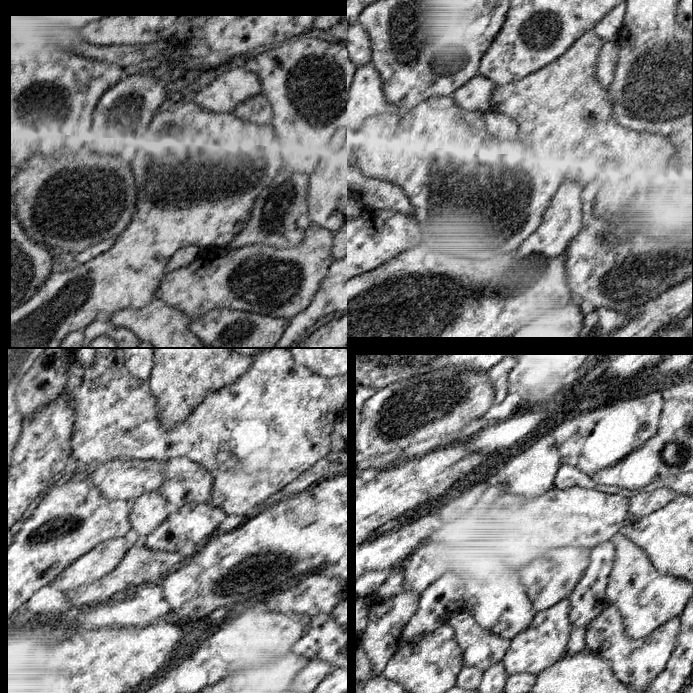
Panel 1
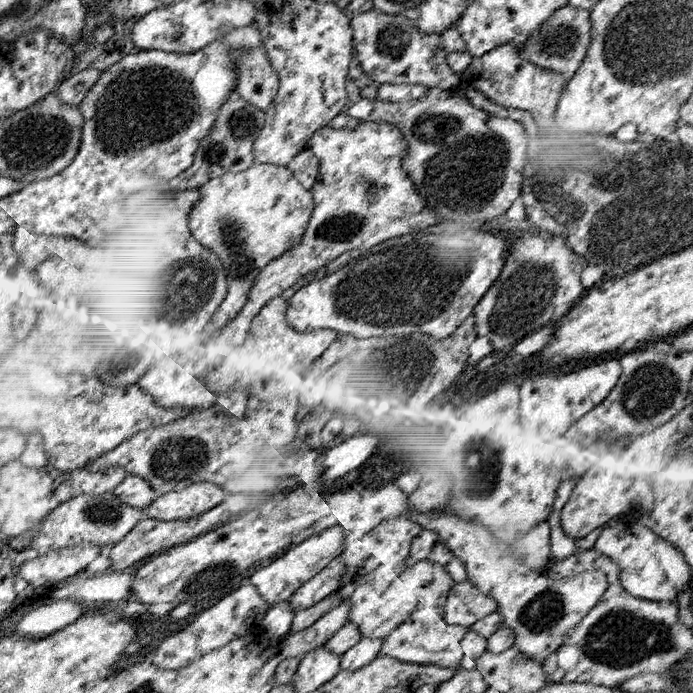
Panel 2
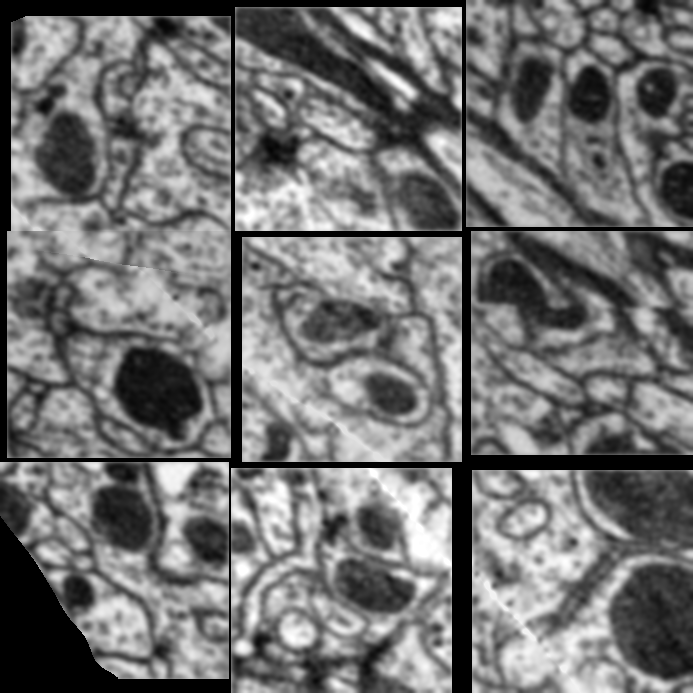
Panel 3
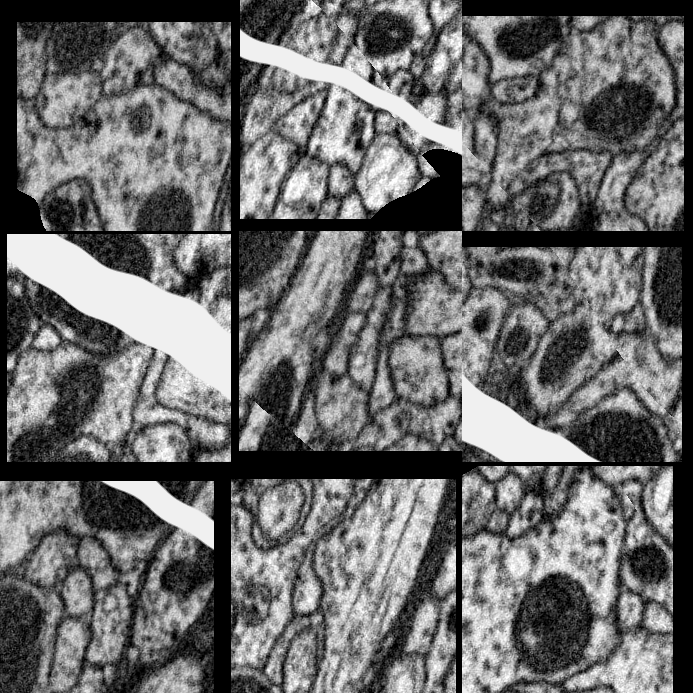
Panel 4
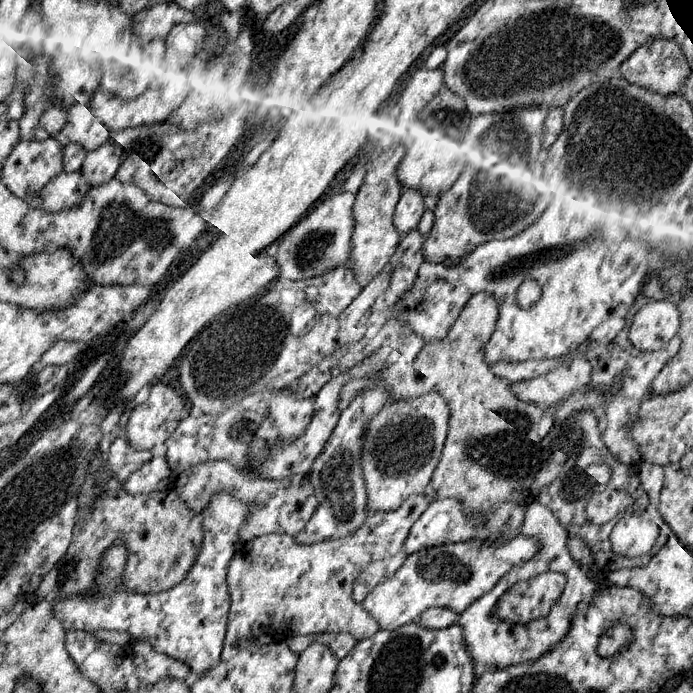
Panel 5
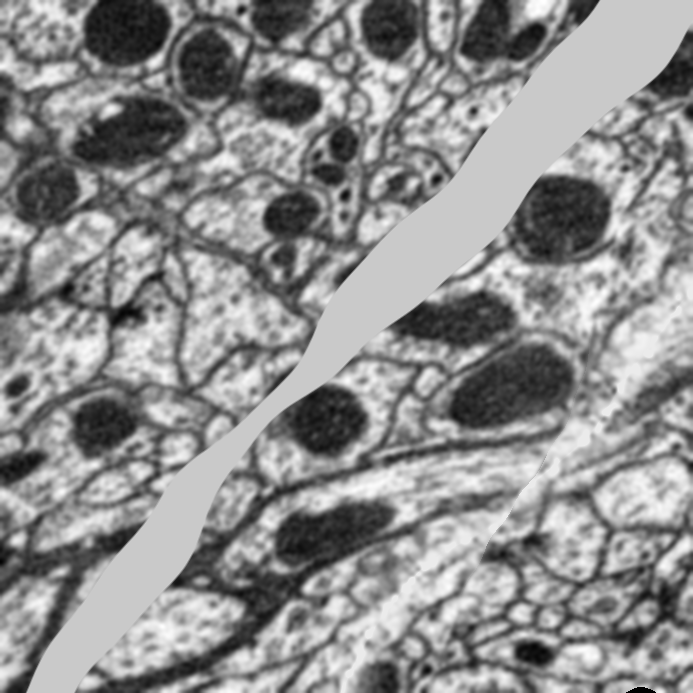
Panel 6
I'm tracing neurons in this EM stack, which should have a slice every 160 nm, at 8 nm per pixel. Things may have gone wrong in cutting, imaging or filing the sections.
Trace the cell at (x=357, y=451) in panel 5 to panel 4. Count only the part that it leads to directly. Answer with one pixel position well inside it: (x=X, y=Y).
(x=550, y=203)

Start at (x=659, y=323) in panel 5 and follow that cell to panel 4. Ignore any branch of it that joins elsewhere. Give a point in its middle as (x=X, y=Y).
(x=64, y=99)

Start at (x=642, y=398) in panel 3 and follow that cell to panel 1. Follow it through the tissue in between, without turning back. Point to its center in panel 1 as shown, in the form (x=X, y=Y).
(x=101, y=561)

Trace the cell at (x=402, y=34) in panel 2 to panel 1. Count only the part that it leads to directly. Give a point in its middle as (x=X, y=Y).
(x=368, y=97)

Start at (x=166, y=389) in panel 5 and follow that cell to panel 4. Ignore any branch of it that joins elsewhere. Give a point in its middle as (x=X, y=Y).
(x=300, y=664)

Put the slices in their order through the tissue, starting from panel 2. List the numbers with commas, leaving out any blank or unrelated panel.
2, 1, 6, 4, 3, 5

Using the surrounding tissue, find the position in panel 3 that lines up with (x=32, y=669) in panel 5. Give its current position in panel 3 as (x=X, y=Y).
(x=86, y=28)

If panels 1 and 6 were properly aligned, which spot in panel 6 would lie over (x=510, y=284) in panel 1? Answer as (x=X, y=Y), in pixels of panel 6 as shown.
(x=588, y=298)

